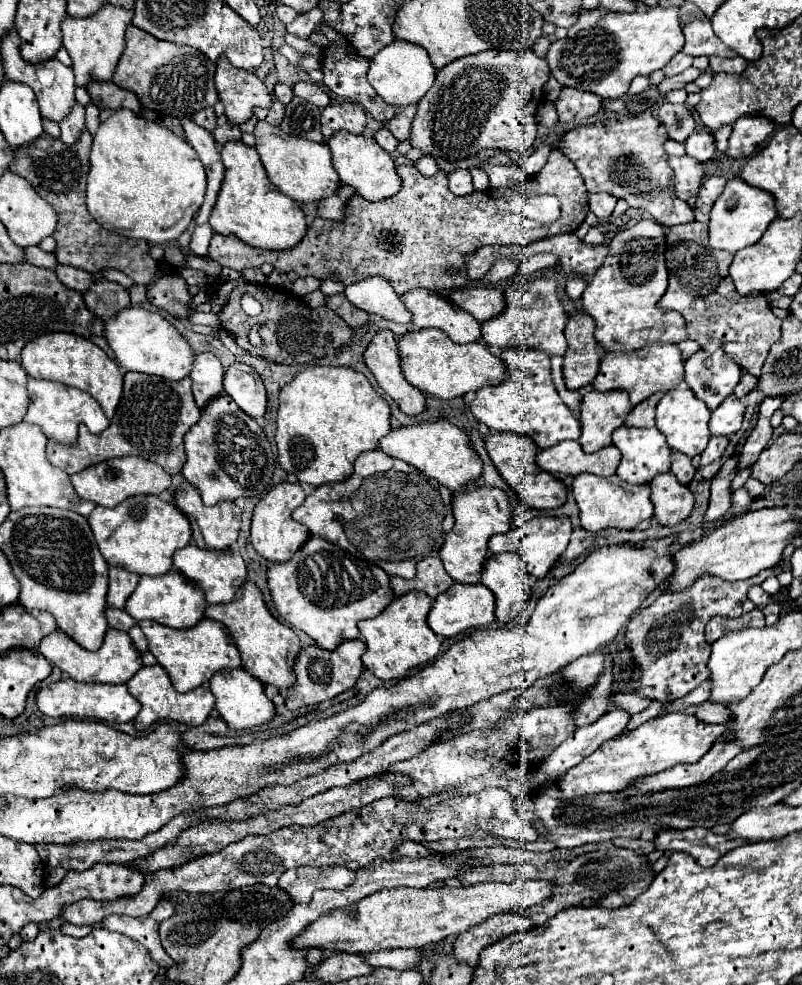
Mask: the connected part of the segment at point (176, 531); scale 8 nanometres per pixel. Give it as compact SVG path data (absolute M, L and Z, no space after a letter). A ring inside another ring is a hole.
M138 494L122 500L114 508L96 506L88 516L96 544L110 566L126 568L136 574L166 574L172 568L172 556L192 540L190 522L170 502L154 494Z

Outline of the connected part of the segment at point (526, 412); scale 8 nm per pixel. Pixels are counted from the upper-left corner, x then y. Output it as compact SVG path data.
M508 348L502 352L506 366L512 366L510 378L498 386L488 386L476 392L476 400L470 404L474 418L496 432L518 432L530 436L540 450L550 448L562 440L580 438L580 420L562 404L550 372L550 356L538 350Z

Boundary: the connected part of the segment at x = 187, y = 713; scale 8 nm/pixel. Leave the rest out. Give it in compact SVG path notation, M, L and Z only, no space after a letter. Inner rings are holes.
M158 664L156 666L142 666L142 670L138 674L134 674L126 686L128 686L130 694L136 700L140 700L140 704L142 704L142 710L134 718L134 728L138 732L150 730L152 724L156 724L156 722L172 722L172 720L188 724L188 726L200 726L206 722L206 718L210 716L210 712L214 708L214 694L210 692L208 686L200 686L196 690L180 694L172 688L172 682L170 682L166 670Z

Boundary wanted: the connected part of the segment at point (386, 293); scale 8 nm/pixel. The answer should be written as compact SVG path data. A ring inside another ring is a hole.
M366 278L358 284L346 286L344 294L356 308L368 314L376 314L380 318L400 324L408 324L412 320L412 314L406 310L400 296L392 290L390 282L386 280Z

